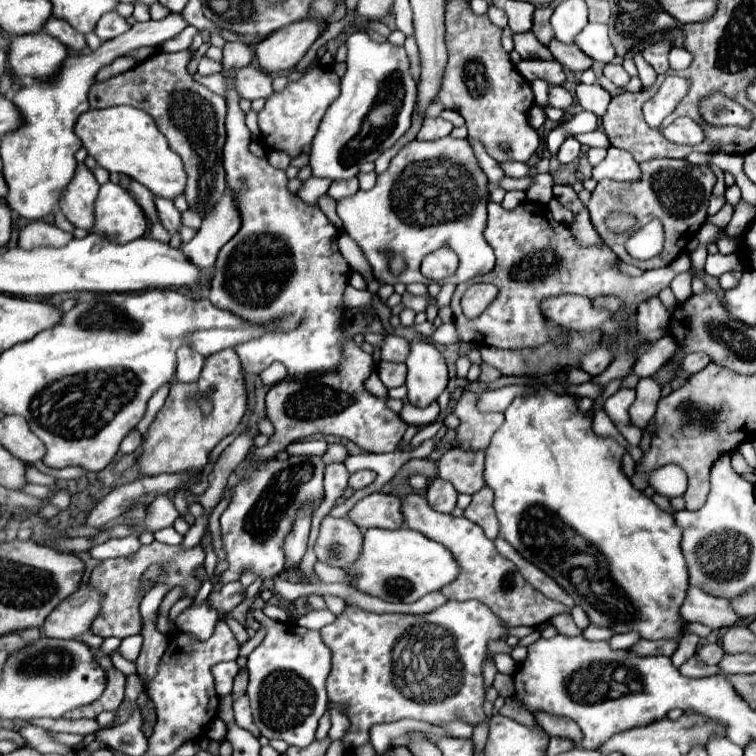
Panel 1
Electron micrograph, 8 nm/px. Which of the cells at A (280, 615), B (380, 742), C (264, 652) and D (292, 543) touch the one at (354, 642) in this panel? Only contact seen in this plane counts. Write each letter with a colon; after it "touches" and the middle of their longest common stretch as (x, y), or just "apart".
A: apart
B: touches (398, 720)
C: touches (330, 667)
D: apart

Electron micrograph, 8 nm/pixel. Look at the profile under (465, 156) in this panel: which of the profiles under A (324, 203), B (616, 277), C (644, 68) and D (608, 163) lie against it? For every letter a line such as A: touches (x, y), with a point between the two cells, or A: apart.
A: touches (339, 216)
B: touches (488, 244)
C: apart
D: apart

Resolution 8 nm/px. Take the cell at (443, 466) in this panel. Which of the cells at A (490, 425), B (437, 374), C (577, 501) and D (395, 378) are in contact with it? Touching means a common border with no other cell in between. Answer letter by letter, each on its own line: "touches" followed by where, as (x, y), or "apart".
A: touches (469, 450)
B: apart
C: touches (483, 469)
D: apart

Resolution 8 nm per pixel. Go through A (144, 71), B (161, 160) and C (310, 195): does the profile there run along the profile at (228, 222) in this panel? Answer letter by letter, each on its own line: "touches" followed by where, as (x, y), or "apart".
A: touches (217, 202)
B: apart
C: apart

